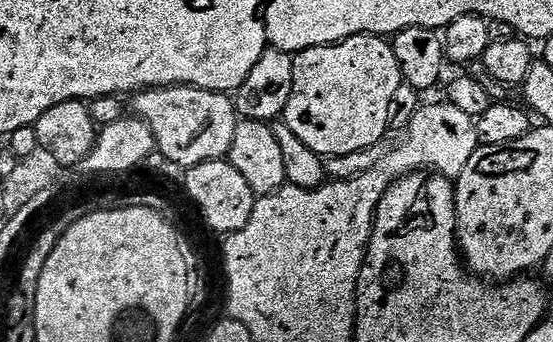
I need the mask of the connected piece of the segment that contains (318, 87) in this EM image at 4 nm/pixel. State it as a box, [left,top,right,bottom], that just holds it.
[282,34,404,159]

